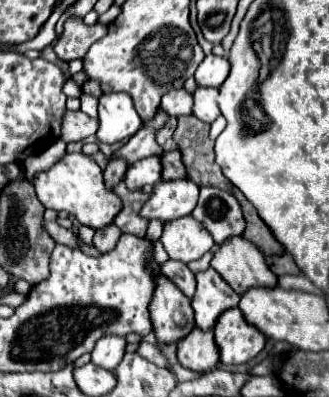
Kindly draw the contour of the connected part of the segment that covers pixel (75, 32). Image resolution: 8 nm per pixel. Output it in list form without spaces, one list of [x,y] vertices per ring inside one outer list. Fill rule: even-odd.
[[[68,19],[64,25],[64,35],[54,43],[54,53],[62,61],[82,59],[90,45],[106,35],[106,25],[86,25],[82,19]]]

